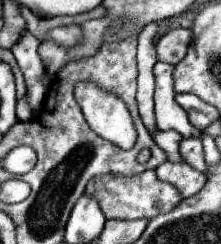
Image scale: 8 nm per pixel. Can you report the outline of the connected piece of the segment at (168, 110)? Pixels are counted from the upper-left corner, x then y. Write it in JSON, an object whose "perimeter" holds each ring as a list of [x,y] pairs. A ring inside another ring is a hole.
{"perimeter":[[[158,61],[154,65],[154,75],[156,75],[156,93],[154,93],[156,125],[158,125],[160,131],[174,129],[184,139],[188,139],[188,137],[200,137],[200,131],[194,129],[188,123],[186,113],[174,101],[174,93],[172,93],[172,71],[174,71],[174,67],[172,65],[166,65],[162,61]]]}

